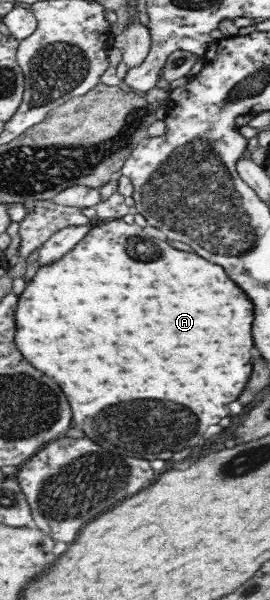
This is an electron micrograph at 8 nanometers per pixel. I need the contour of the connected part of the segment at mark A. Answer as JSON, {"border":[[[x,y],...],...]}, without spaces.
{"border":[[[112,220],[92,227],[72,251],[68,251],[62,259],[50,265],[40,265],[35,275],[26,283],[24,290],[18,295],[16,307],[16,344],[17,351],[24,355],[36,369],[44,371],[44,375],[52,377],[68,397],[72,405],[72,413],[76,421],[82,421],[82,429],[86,437],[100,443],[111,452],[136,459],[170,459],[174,453],[204,443],[204,433],[210,425],[216,425],[222,417],[230,415],[228,405],[236,401],[252,375],[252,321],[254,311],[250,299],[240,291],[240,287],[226,277],[220,265],[208,263],[196,253],[186,253],[170,247],[166,241],[152,239],[137,224],[128,224],[124,220]]]}

